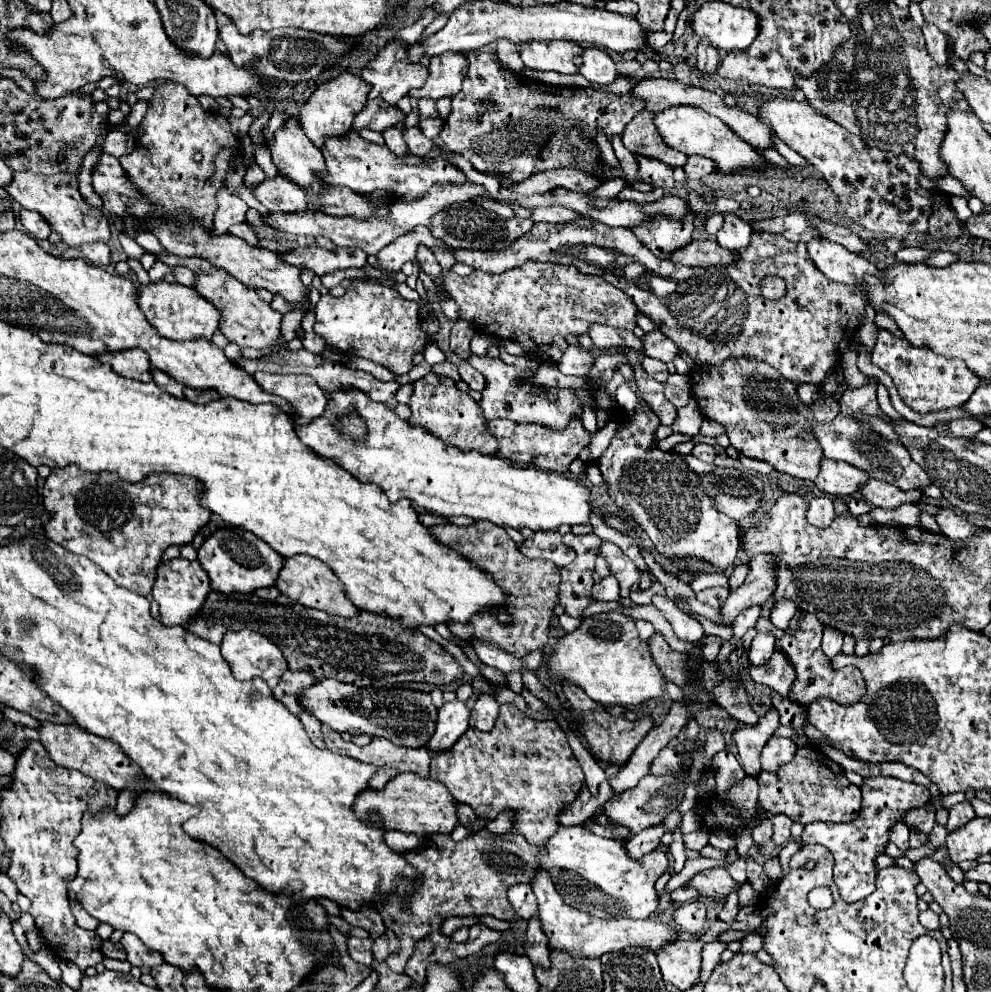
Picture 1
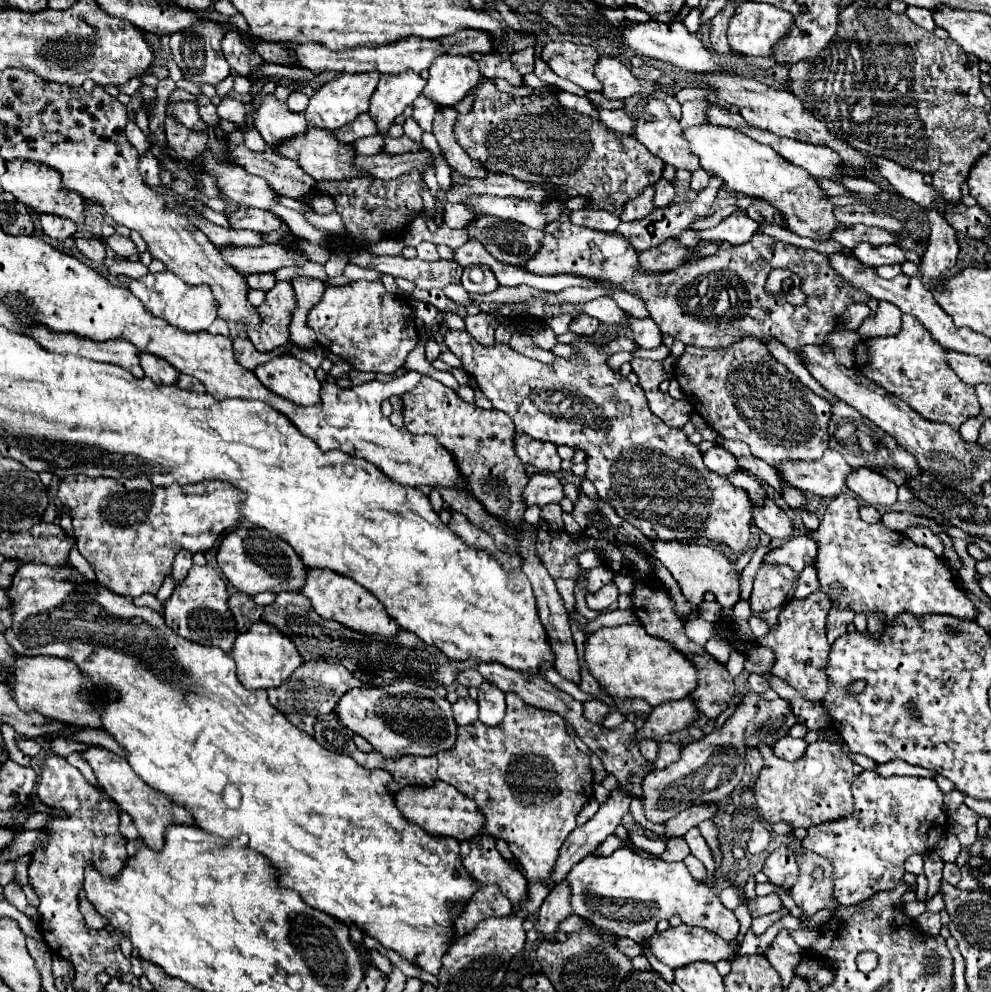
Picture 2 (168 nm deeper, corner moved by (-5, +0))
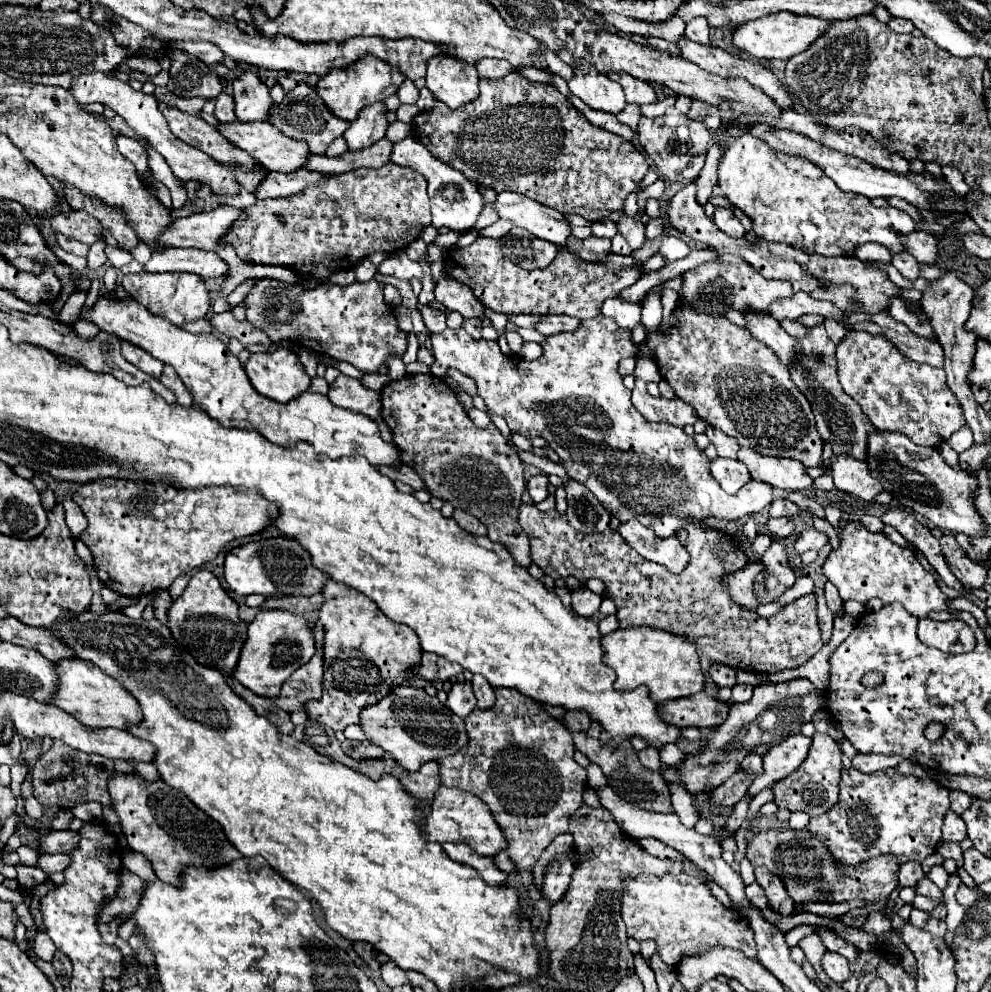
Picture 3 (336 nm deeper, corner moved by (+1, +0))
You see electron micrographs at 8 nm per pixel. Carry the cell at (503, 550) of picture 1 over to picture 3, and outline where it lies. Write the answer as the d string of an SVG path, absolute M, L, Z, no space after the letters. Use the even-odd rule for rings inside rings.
M454 510L452 518L454 518L454 520L460 524L460 528L464 528L464 530L472 532L474 536L482 536L482 534L486 534L486 526L484 526L484 524L482 524L478 518L470 516L468 512L462 512L462 510Z

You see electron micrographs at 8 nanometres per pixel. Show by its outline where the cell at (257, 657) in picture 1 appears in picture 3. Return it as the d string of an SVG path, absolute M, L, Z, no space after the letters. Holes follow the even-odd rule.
M260 610L258 616L248 624L248 640L242 648L234 678L250 688L254 694L264 698L276 698L282 682L302 664L314 656L314 636L310 622L300 614L286 610Z

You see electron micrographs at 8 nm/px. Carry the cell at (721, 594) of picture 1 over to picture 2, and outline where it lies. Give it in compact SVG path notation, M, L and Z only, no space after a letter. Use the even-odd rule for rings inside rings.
M654 540L654 550L656 550L654 556L670 570L670 574L688 601L699 605L704 600L706 592L714 594L714 600L724 608L734 606L740 600L738 576L732 572L732 564L726 556L722 556L722 552L704 544L682 544L678 540L672 542Z

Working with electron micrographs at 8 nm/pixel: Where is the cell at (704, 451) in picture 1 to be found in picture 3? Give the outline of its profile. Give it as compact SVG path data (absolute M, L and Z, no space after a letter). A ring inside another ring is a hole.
M718 456L716 460L710 462L710 472L718 480L718 484L730 494L736 494L750 480L748 468L732 458Z

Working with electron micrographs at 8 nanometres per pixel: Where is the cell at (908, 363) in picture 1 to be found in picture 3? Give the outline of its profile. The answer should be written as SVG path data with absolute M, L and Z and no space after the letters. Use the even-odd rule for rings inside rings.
M850 330L836 346L838 380L878 430L902 432L918 446L938 448L964 426L958 400L946 386L944 368L918 364L898 352L884 336Z

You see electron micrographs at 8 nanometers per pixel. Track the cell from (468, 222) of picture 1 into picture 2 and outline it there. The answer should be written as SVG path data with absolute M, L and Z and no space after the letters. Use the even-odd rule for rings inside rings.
M476 216L464 226L468 238L478 240L496 260L512 266L524 264L538 248L544 232L524 228L514 220L500 220L492 216Z

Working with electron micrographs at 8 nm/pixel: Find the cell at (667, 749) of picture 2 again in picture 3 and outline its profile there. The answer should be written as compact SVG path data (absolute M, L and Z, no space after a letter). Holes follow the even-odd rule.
M644 748L638 752L638 758L640 762L648 768L648 770L660 770L662 764L660 764L660 758L658 758L658 752L654 752L654 748Z

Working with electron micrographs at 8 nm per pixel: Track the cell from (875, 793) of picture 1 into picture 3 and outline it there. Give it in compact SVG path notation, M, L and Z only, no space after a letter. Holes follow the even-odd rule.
M844 768L840 780L838 804L834 804L834 808L830 808L826 814L812 818L808 826L814 836L818 836L828 844L828 850L838 864L856 866L880 854L894 854L900 860L900 864L910 860L924 862L926 856L936 852L942 818L948 812L948 808L950 808L948 788L934 778L916 778L912 774L904 776L898 770L892 770L890 774L864 774L856 768L848 768L848 770Z

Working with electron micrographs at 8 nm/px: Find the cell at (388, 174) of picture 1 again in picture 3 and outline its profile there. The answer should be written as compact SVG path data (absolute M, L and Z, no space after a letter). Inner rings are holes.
M234 120L228 124L218 124L216 128L226 140L230 140L230 144L234 144L236 148L242 148L244 152L248 152L258 166L266 168L266 170L276 170L276 172L294 172L298 168L302 168L302 164L308 158L308 146L302 140L294 140L284 136L278 128L274 128L272 124L246 124L242 120Z

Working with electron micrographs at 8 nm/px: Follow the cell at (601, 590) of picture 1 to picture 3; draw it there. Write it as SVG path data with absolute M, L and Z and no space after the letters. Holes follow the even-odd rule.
M576 588L572 590L572 608L580 614L580 616L594 616L600 608L600 602L602 602L602 596L600 594L594 594L592 590L588 588Z

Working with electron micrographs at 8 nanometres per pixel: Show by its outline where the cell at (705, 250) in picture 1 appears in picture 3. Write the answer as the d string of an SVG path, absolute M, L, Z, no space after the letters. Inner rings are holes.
M480 236L466 248L448 248L444 254L444 274L452 280L466 284L474 296L490 310L502 314L566 314L578 320L596 318L606 298L618 296L624 288L632 286L640 278L640 266L632 268L630 256L610 254L606 260L578 260L566 248L558 250L558 256L550 266L540 270L522 270L514 262L504 258L502 240Z

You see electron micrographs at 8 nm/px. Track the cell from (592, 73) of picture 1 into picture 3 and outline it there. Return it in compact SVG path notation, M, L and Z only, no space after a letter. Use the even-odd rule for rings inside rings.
M610 72L608 74L610 80L618 82L622 88L624 88L624 94L626 94L626 100L628 104L654 104L656 102L656 92L650 84L646 84L644 80L638 80L626 72Z

